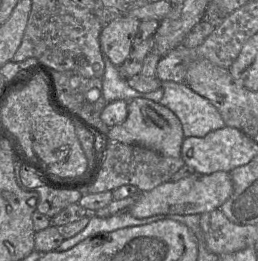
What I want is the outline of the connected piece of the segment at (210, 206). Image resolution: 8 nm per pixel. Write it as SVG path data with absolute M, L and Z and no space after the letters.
M216 171L211 174L192 172L178 181L170 180L152 190L141 192L130 214L138 219L157 214L202 214L220 208L232 192L233 183L229 172Z

